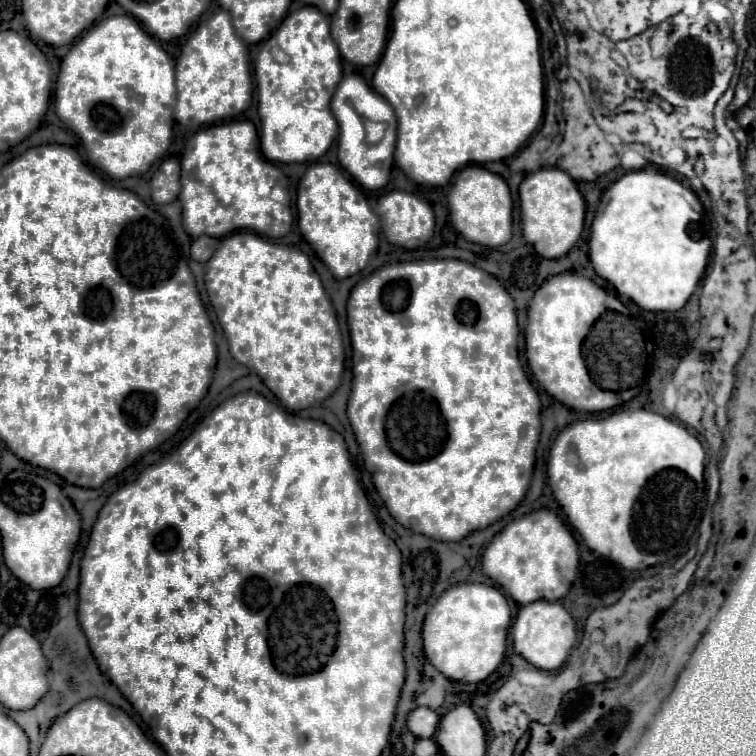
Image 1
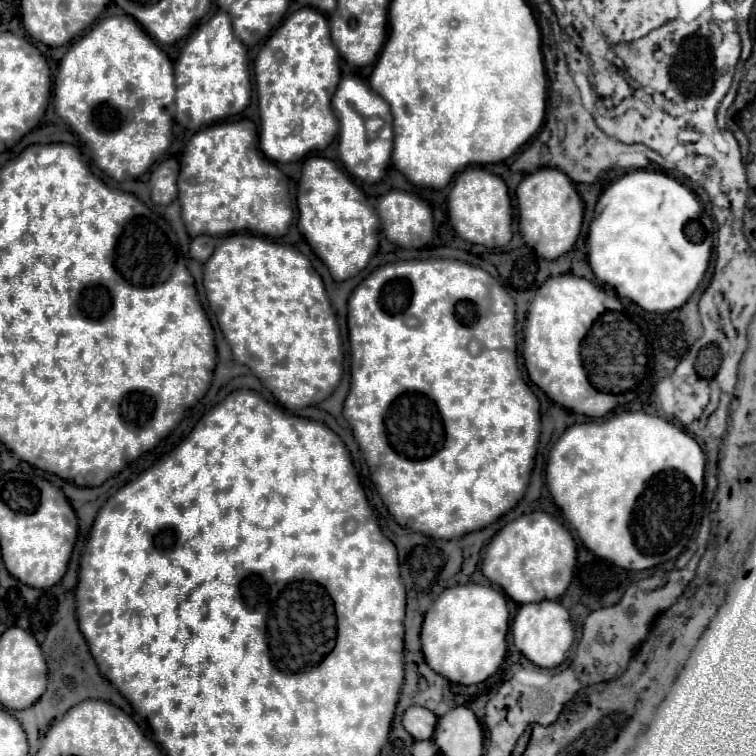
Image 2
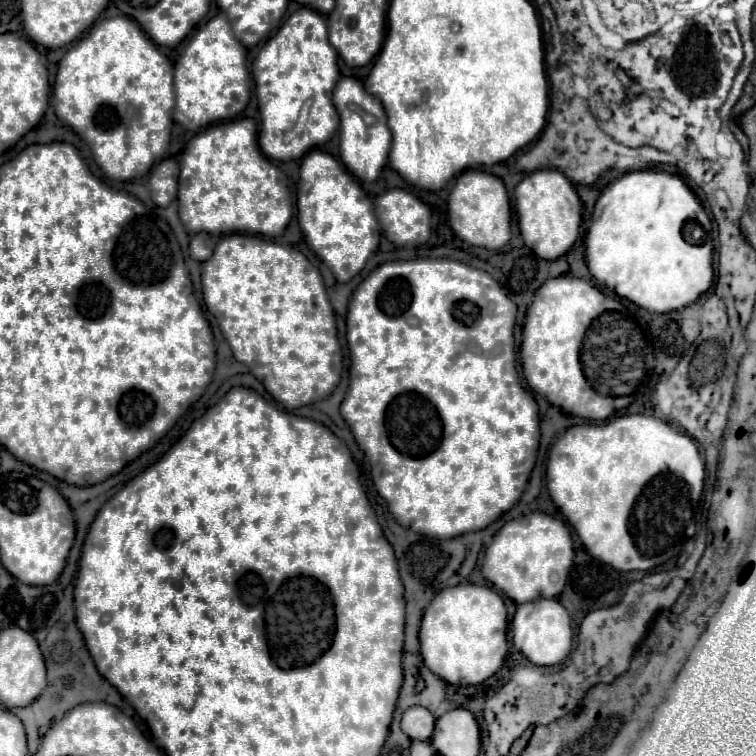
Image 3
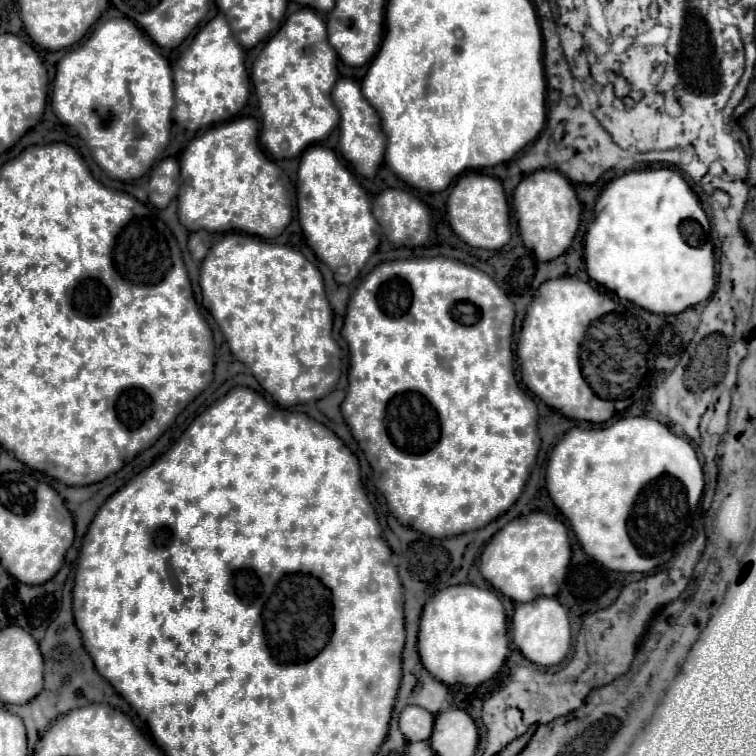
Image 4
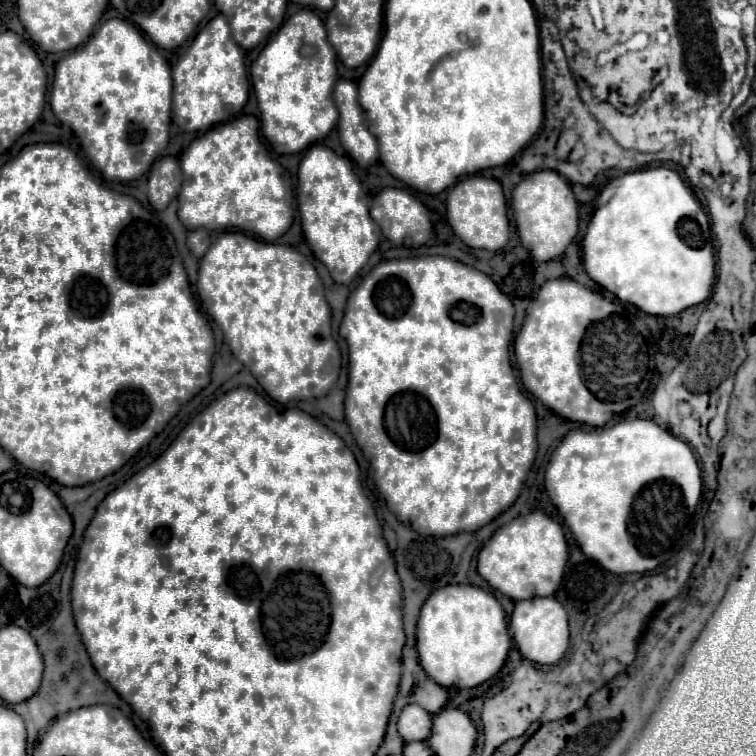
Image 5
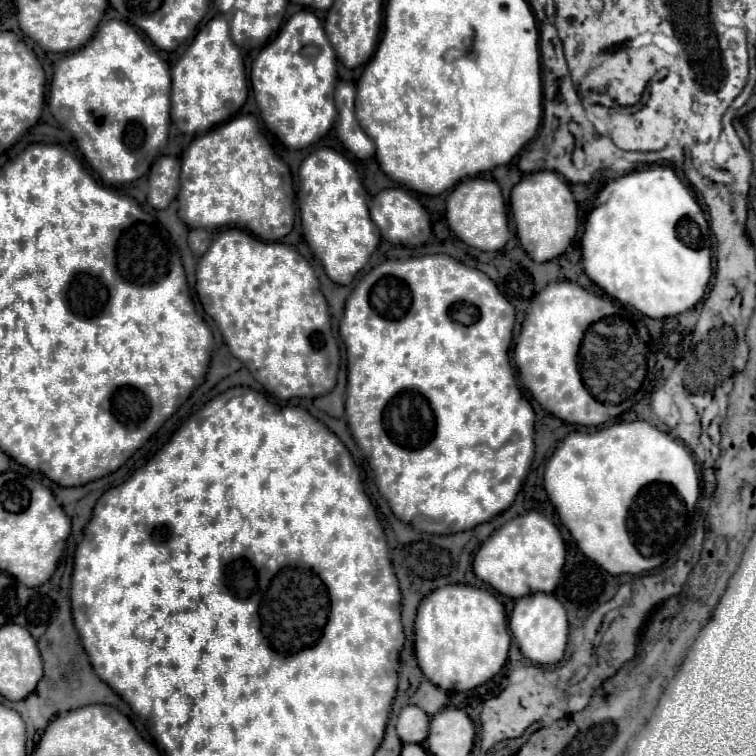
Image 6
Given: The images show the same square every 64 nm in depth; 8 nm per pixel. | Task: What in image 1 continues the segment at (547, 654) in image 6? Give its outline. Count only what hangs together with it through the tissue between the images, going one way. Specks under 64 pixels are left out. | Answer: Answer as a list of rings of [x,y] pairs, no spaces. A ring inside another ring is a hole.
[[[538,600],[532,604],[526,604],[518,610],[516,622],[512,624],[512,642],[514,650],[522,654],[530,664],[542,670],[556,670],[564,664],[570,648],[576,640],[576,628],[572,616],[566,612],[566,608],[560,602],[546,602]]]

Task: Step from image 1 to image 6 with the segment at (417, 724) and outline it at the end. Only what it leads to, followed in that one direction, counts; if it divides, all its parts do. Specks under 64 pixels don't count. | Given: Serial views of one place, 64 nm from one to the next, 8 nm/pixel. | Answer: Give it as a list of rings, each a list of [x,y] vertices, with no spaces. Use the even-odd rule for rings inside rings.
[[[404,706],[396,722],[396,732],[404,744],[420,744],[428,736],[428,724],[430,716],[424,710],[416,706]]]

